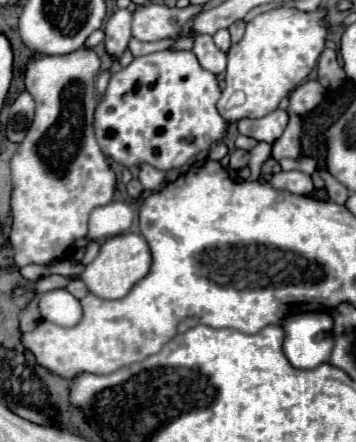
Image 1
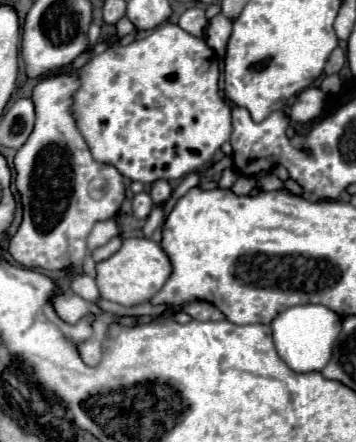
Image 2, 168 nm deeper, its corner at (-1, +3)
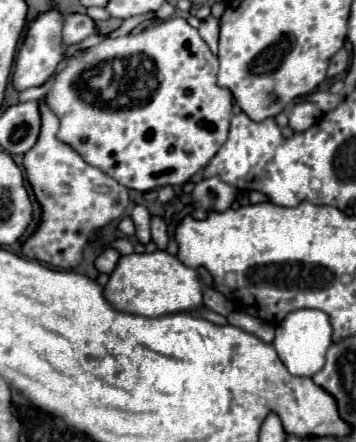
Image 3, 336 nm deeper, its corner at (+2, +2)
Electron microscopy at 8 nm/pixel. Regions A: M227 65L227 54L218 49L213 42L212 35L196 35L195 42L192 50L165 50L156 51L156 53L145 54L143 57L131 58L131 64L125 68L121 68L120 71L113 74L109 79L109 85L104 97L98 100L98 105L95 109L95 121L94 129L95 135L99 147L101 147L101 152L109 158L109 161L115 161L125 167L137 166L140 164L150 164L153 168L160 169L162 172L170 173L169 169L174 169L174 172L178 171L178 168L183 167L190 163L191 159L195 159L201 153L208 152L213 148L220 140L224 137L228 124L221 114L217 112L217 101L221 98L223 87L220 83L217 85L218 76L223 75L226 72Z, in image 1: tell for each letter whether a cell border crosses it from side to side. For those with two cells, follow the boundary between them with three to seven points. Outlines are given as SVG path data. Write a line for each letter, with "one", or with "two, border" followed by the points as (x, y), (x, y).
A: two, border (192, 50), (197, 61), (217, 76)

